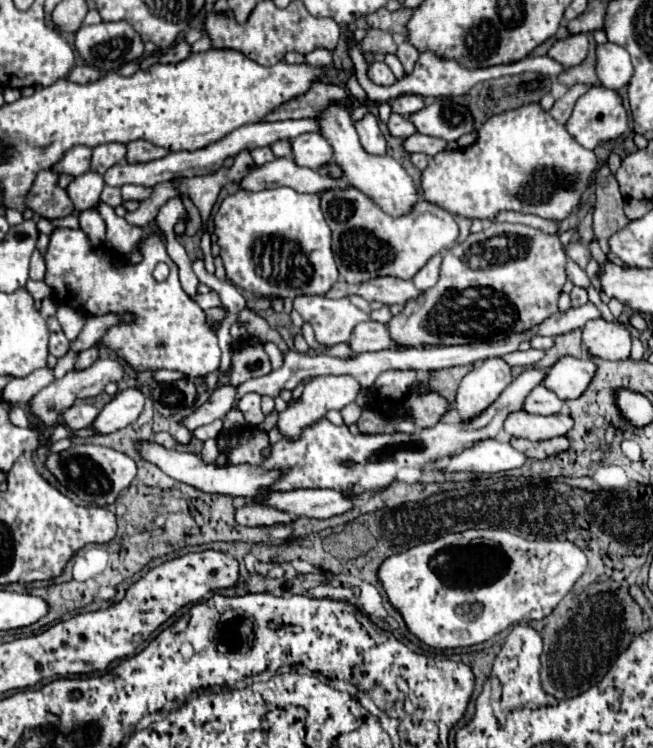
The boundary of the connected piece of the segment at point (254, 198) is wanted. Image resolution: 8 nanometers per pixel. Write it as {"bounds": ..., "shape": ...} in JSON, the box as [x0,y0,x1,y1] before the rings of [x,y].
{"bounds":[214,188,338,298],"shape":[[[274,188],[260,192],[238,190],[236,194],[230,194],[222,200],[214,216],[214,234],[218,236],[220,256],[224,260],[228,280],[246,292],[254,292],[258,296],[280,292],[284,298],[296,298],[302,294],[322,296],[338,280],[338,268],[330,248],[330,228],[320,212],[318,194],[300,194],[292,188]]]}

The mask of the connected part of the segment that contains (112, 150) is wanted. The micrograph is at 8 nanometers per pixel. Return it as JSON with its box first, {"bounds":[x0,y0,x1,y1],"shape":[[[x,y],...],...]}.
{"bounds":[92,142,126,174],"shape":[[[110,142],[110,144],[96,146],[92,152],[94,152],[94,154],[92,154],[92,170],[102,174],[102,172],[106,172],[110,166],[124,162],[124,158],[126,158],[126,144]]]}

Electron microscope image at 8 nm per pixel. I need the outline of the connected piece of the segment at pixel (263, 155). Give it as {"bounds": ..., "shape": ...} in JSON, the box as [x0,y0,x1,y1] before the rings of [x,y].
{"bounds":[252,146,276,166],"shape":[[[260,146],[260,148],[254,148],[252,150],[252,158],[254,158],[256,166],[260,166],[260,164],[266,164],[266,162],[274,160],[276,156],[274,156],[274,152],[272,152],[270,146]]]}

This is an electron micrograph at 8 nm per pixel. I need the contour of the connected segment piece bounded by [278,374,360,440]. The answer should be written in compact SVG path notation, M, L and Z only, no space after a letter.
M340 374L340 376L316 376L312 378L310 382L306 382L306 388L300 396L300 400L296 404L292 404L288 410L280 412L280 418L278 418L278 428L280 432L290 438L290 440L296 440L296 436L300 436L300 432L306 428L306 426L312 426L314 422L318 422L320 418L324 418L324 414L328 410L342 410L346 404L354 402L356 394L358 394L358 382L348 376L348 374Z

